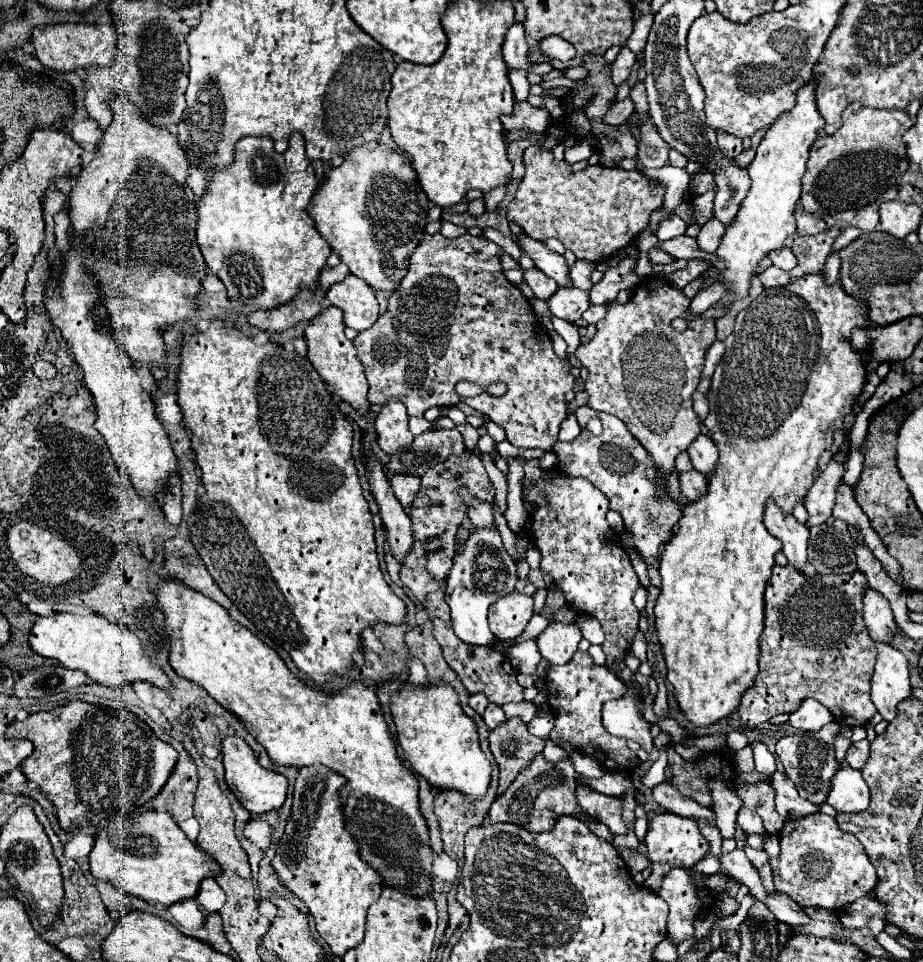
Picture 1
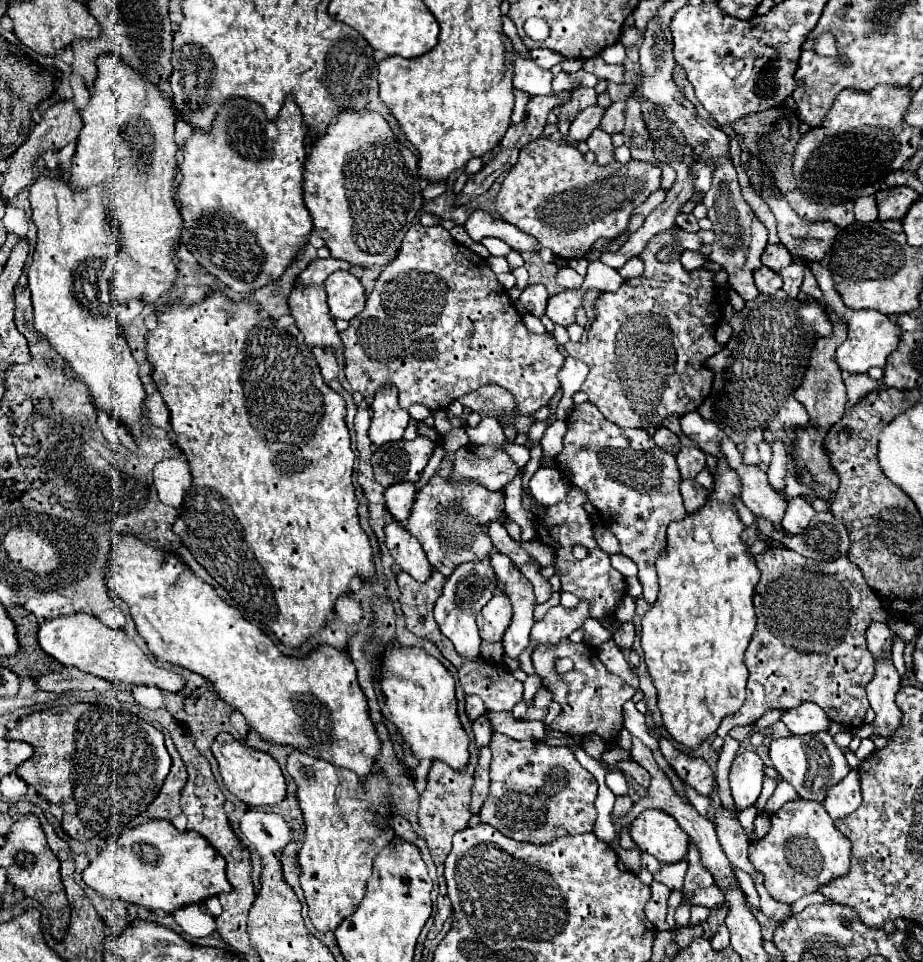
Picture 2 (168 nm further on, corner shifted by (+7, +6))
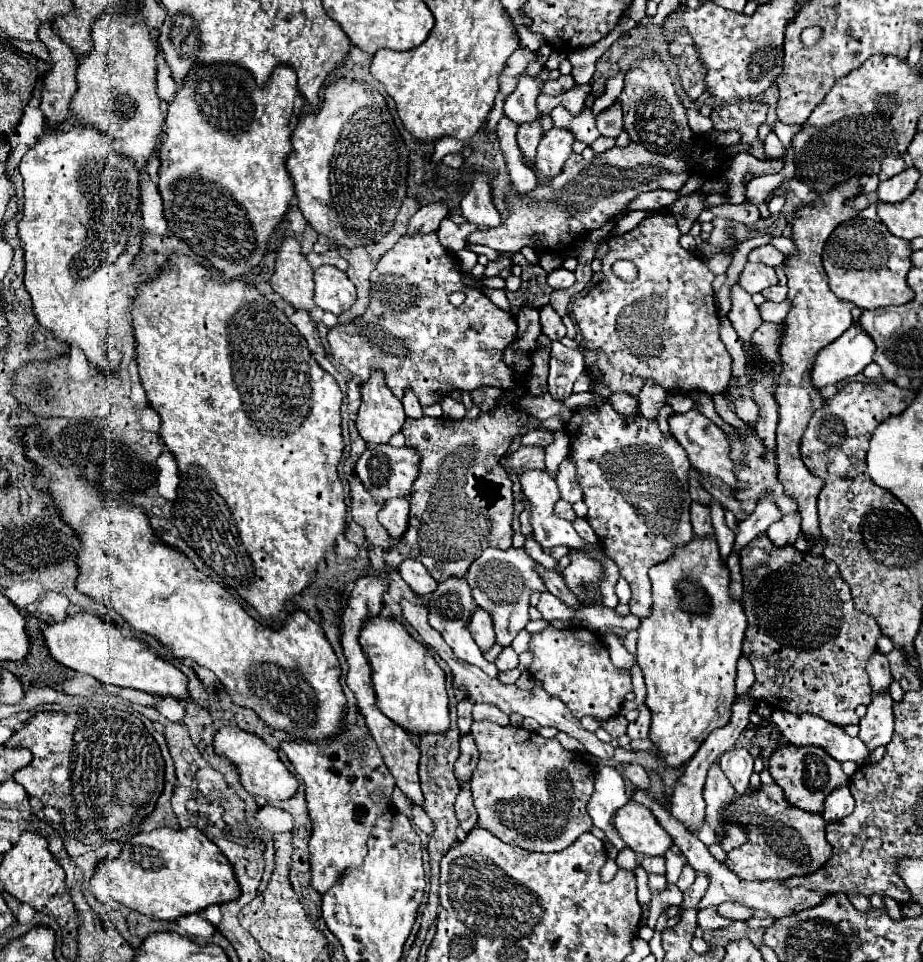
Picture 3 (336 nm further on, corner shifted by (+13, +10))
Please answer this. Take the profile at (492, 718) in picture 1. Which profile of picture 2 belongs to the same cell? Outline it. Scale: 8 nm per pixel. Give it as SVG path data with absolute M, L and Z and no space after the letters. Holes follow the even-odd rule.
M486 714L476 718L476 722L472 722L472 730L474 730L474 736L476 736L478 748L486 746L490 742L490 738L492 738L492 726L490 726L490 720L488 720Z

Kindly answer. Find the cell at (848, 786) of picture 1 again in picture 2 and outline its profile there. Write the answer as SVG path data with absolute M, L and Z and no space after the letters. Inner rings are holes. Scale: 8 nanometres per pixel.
M850 770L846 778L842 778L838 784L834 784L828 790L828 796L824 800L824 808L830 814L830 818L844 818L852 814L862 802L860 794L860 778L856 770Z

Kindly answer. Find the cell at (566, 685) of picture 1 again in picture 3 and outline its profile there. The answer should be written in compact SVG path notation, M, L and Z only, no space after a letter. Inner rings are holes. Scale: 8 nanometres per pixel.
M548 626L546 630L532 634L528 650L534 654L530 674L542 682L548 694L560 698L576 718L594 716L598 722L608 720L622 710L624 696L632 692L628 670L616 668L606 646L586 628L556 630Z

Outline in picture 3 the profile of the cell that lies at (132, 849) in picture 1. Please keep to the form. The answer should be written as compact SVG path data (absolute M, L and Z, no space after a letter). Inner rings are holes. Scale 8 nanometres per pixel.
M156 828L152 832L140 832L132 838L132 854L128 850L130 846L126 844L120 858L102 860L96 866L90 890L100 902L116 900L148 918L170 922L182 914L194 914L210 904L232 902L240 896L230 860L198 828Z

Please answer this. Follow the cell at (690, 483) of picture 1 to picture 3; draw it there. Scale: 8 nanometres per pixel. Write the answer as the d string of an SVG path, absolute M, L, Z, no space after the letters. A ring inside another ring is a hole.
M694 502L692 508L690 508L690 516L692 516L694 534L696 534L698 538L714 536L714 528L712 528L712 524L710 524L710 508Z

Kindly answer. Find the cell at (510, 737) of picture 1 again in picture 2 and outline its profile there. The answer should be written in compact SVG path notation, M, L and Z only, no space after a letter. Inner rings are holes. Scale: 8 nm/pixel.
M490 746L480 748L480 760L478 760L478 768L476 768L476 782L472 786L472 802L470 802L470 812L478 814L482 802L488 796L490 790L490 762L492 762L492 750Z

